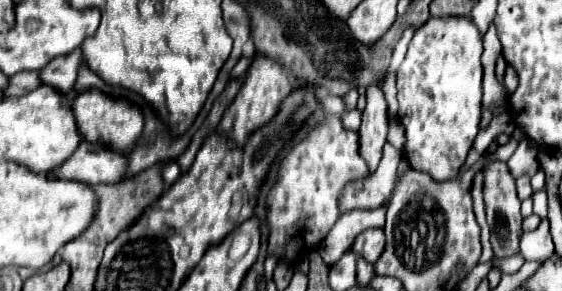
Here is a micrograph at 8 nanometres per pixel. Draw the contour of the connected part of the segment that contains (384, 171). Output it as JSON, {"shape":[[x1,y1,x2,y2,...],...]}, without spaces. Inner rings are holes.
{"shape":[[387,143,381,165,373,173,373,177,357,179,345,185,343,193,339,195,341,215,353,209,377,209,387,205,395,189,393,185,395,185,399,161,401,161,401,151]]}

